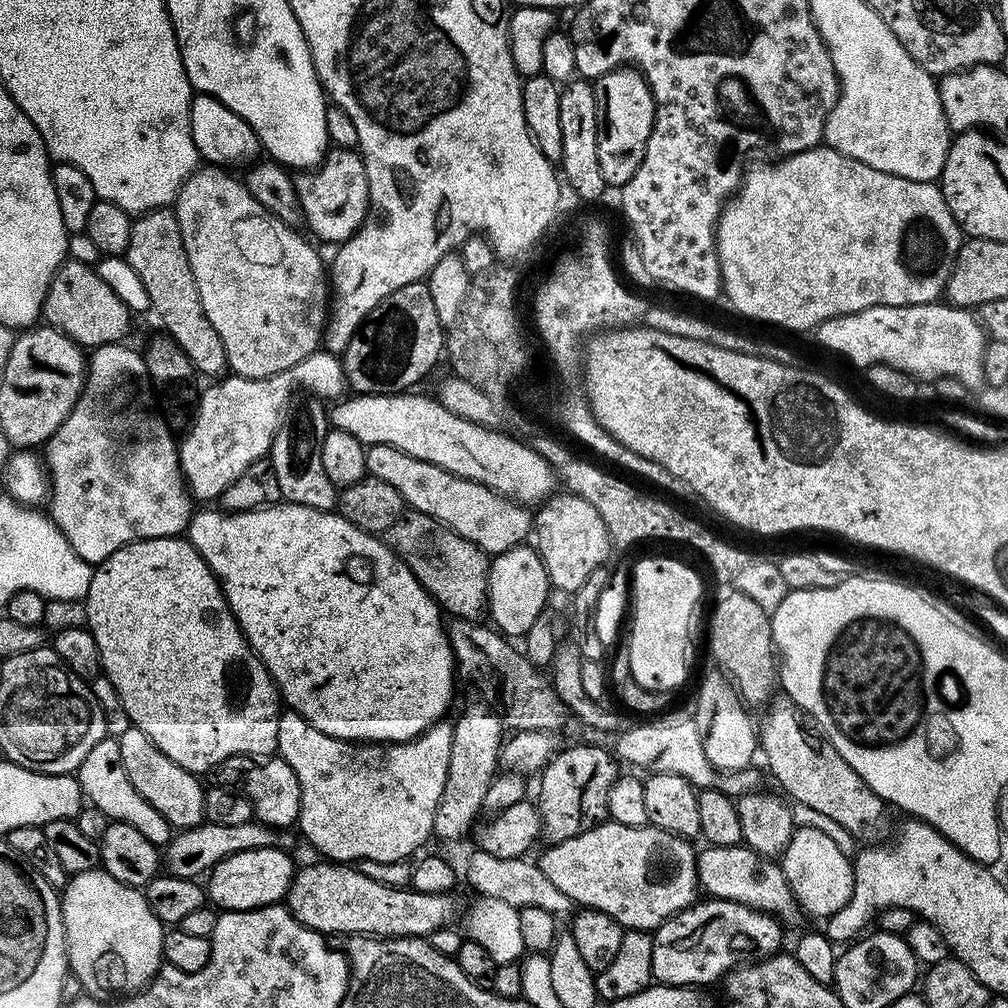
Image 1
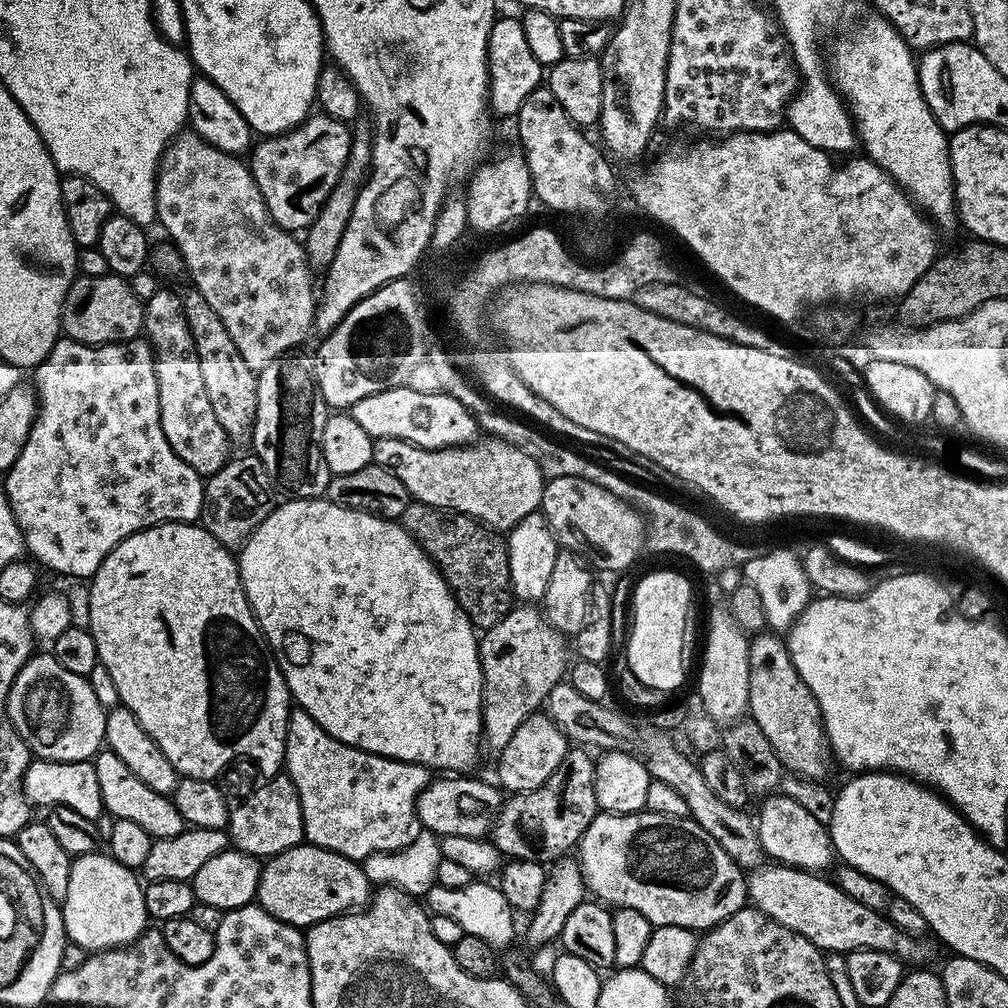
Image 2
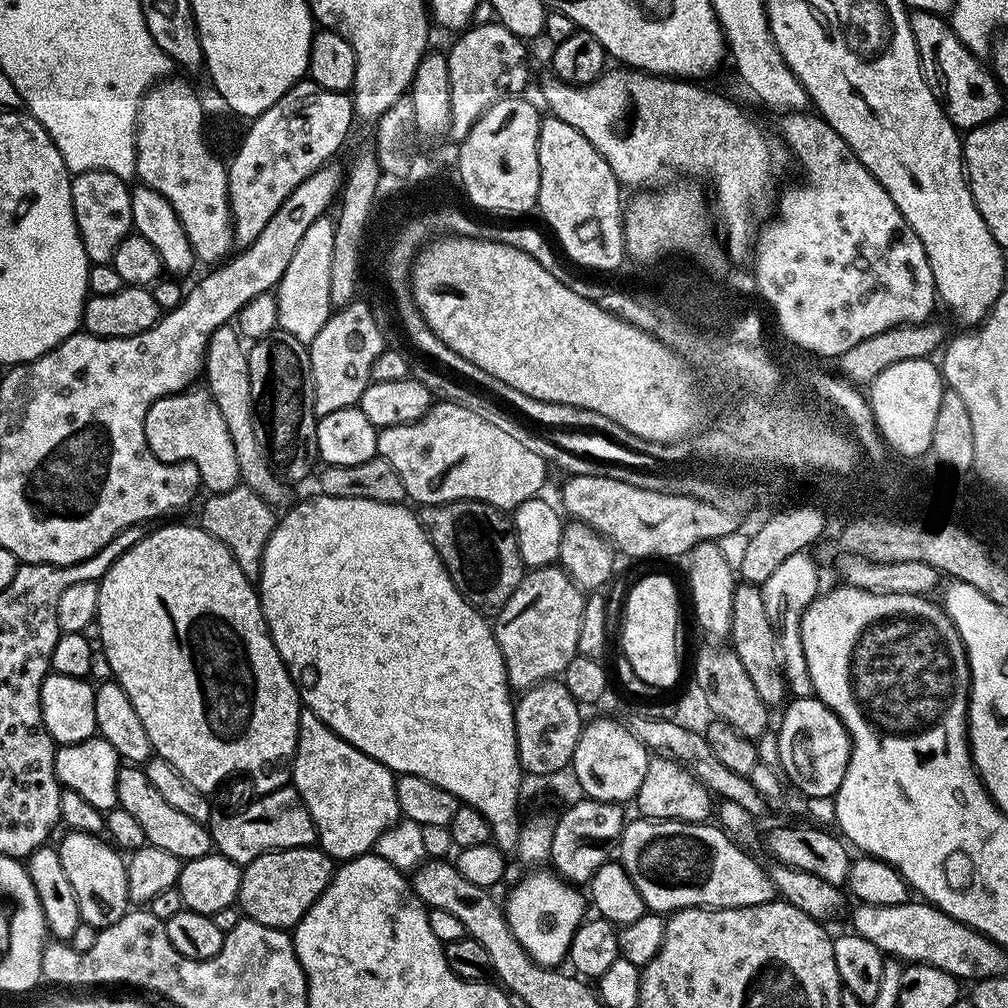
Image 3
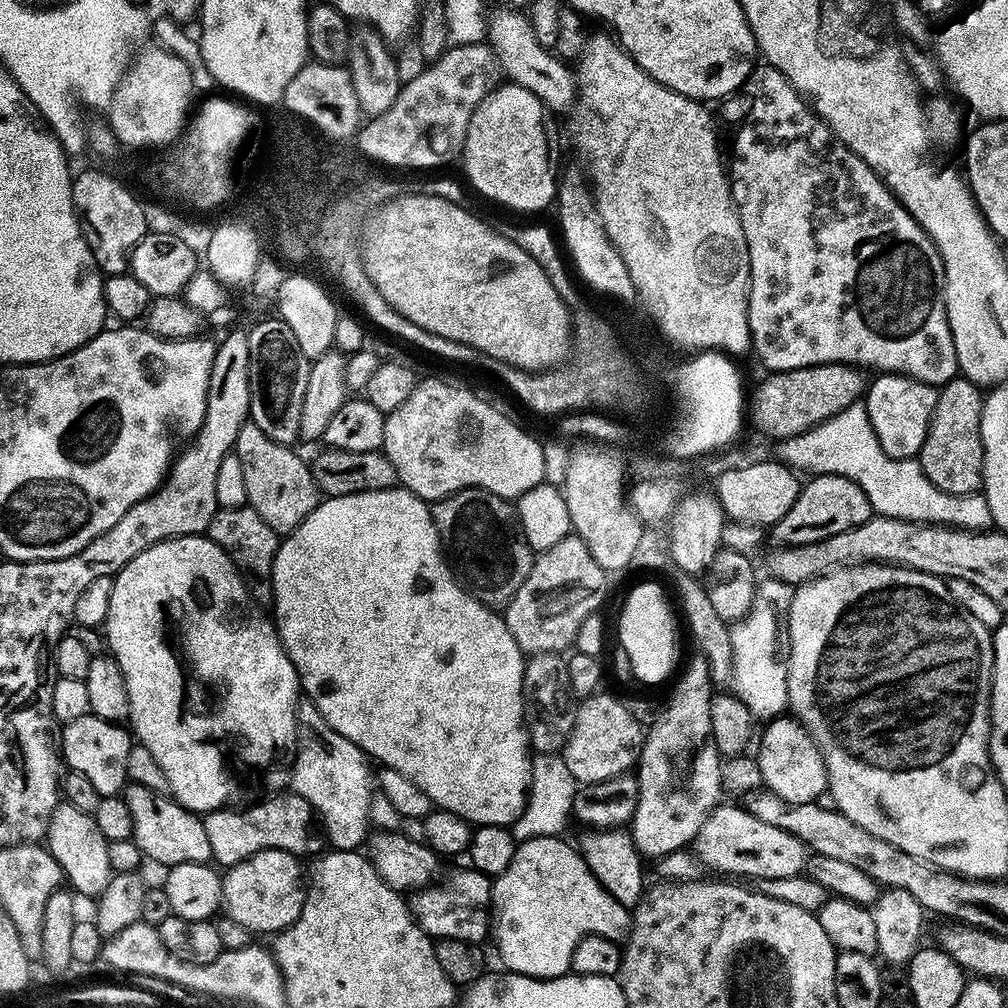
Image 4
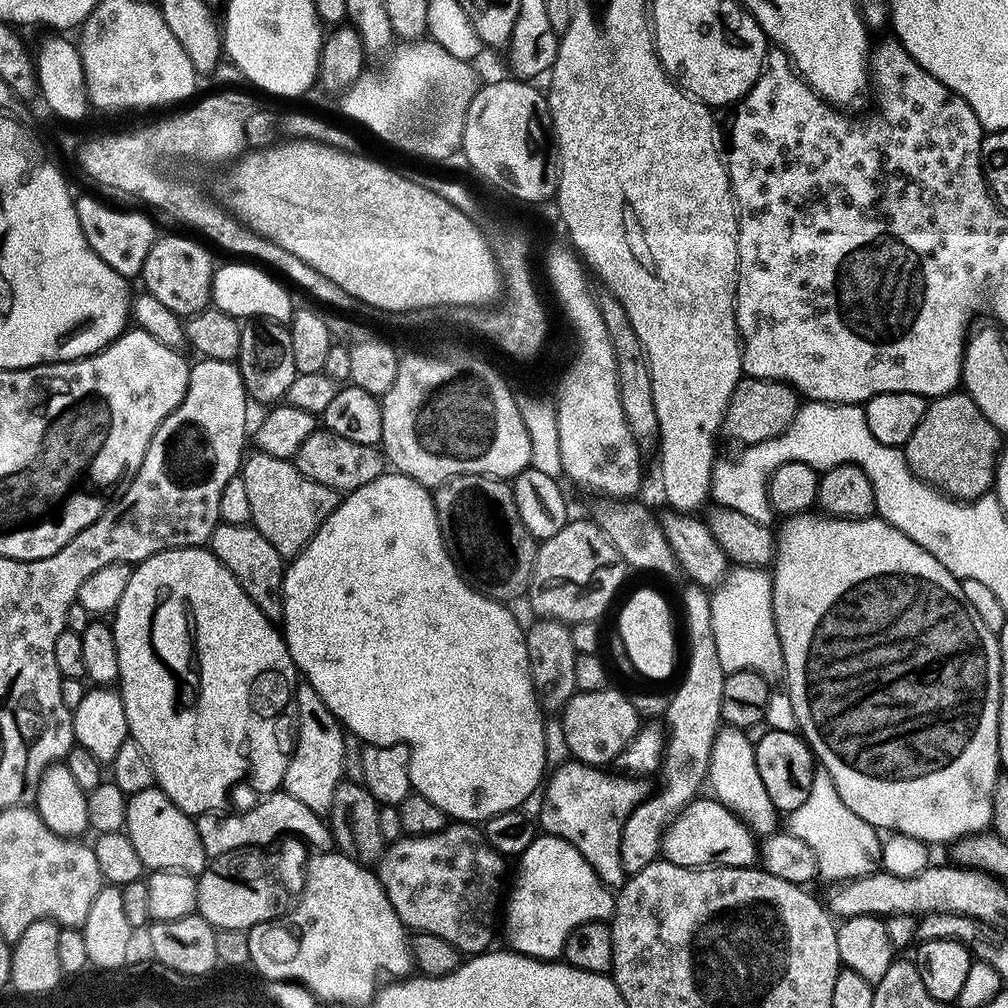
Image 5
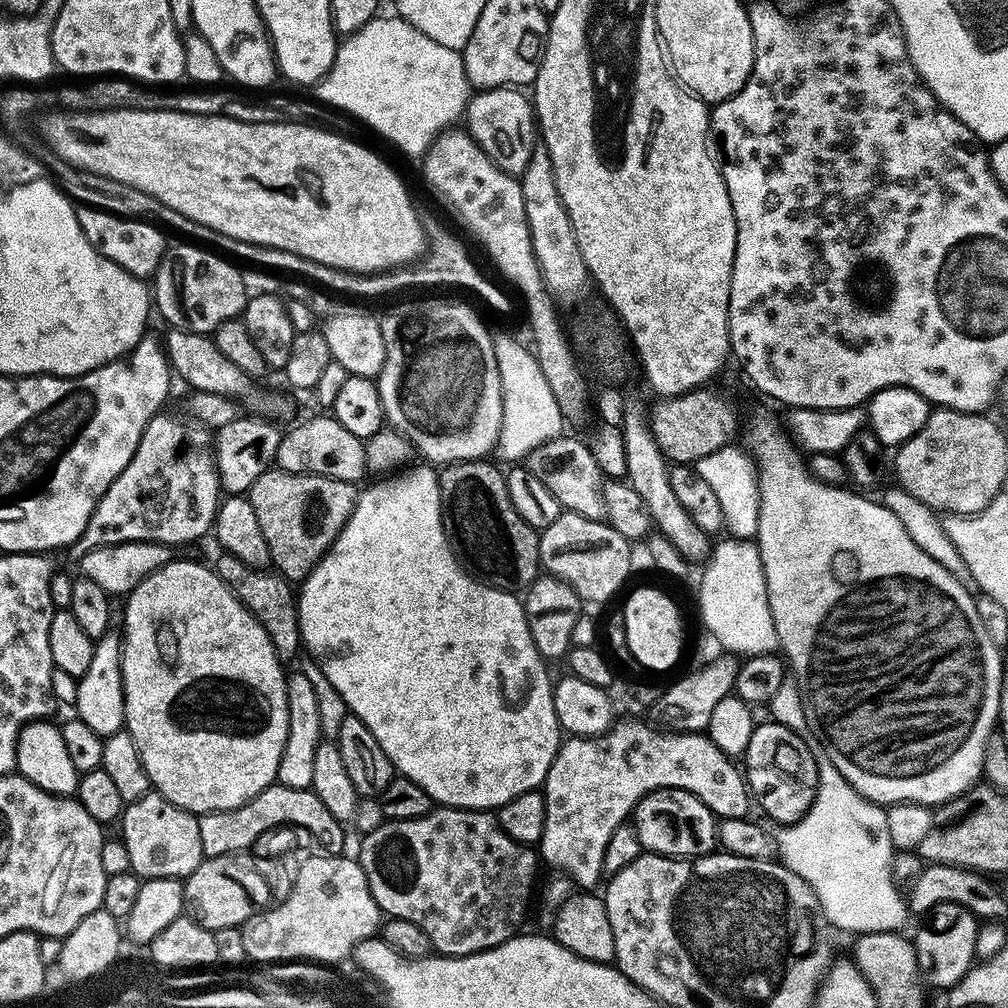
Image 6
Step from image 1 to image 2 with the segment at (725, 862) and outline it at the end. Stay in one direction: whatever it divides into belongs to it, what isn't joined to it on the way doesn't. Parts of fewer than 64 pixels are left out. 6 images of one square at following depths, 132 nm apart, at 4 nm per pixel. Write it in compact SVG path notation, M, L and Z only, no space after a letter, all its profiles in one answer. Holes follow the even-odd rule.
M768 862L747 873L748 899L762 914L766 914L774 922L786 926L786 930L802 934L802 938L814 942L814 946L825 954L829 952L847 954L869 948L895 956L897 960L908 966L924 966L927 965L924 964L927 960L935 958L937 945L931 939L904 931L903 928L889 920L887 915L870 910L868 906L862 906L860 900L850 898L850 894L842 891L831 879L823 880L822 877L824 876L815 871L805 871L803 868Z

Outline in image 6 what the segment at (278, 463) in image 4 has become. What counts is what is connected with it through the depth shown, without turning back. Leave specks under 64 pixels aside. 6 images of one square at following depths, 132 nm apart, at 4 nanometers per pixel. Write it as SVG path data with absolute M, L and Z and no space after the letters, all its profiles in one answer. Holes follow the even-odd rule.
M275 466L263 472L246 493L258 514L258 526L266 537L266 546L275 571L289 582L303 582L328 553L340 531L356 509L356 484L325 476L299 476Z

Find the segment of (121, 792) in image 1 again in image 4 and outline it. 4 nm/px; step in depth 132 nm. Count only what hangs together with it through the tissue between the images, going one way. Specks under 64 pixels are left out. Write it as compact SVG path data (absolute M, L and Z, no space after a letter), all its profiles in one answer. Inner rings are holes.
M129 783L122 795L126 806L130 806L130 818L134 818L132 840L150 859L157 860L163 866L186 862L207 864L212 860L206 826L197 813L186 810L171 795L155 792L146 786Z

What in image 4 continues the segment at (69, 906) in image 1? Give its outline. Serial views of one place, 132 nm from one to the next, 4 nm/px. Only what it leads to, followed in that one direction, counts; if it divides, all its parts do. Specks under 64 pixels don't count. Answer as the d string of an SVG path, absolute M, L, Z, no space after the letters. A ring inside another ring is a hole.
M66 802L56 805L48 823L46 837L48 853L58 862L61 873L73 884L71 887L84 896L99 897L114 873L112 856L108 853L110 842L102 838L102 830L98 830L98 822L94 822L91 812L78 810L78 806L70 806Z

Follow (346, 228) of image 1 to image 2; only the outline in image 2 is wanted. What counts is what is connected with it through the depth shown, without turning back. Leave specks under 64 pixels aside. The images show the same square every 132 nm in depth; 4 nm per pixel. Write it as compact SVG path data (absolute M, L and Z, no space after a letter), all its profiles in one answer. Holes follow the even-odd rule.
M312 114L290 131L261 139L251 149L252 177L266 202L270 218L279 228L300 234L316 221L320 207L330 198L330 190L334 190L346 166L352 133L353 129L343 120Z

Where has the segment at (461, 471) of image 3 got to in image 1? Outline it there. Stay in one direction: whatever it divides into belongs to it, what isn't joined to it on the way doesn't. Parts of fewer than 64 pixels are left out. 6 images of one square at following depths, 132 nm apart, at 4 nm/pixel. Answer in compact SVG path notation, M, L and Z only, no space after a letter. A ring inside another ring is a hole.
M369 444L365 447L364 453L366 454L367 475L378 478L382 482L390 482L390 486L394 486L394 490L398 490L398 494L402 494L405 505L411 511L430 514L434 519L442 521L447 528L453 528L458 534L462 534L462 538L474 542L474 546L478 546L484 552L489 554L505 552L518 547L519 544L523 544L529 539L534 519L533 513L527 507L490 491L485 484L455 476L452 472L442 470L442 466L422 462L422 458L414 458L394 446Z

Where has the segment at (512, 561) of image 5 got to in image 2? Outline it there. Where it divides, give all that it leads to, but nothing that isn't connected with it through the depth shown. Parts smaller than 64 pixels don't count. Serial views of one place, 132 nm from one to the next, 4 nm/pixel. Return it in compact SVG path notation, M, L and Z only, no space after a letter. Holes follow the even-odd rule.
M412 500L406 510L402 510L398 523L433 560L444 581L449 586L454 585L458 606L477 629L485 630L495 626L513 609L508 541L497 529L480 523L473 516L450 512L446 508L435 508L417 500ZM456 568L460 571L457 576Z

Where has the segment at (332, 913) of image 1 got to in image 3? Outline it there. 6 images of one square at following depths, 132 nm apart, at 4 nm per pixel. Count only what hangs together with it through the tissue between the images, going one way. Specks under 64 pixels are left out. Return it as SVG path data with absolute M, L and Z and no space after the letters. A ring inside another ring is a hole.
M319 846L311 848L279 848L277 852L267 852L254 862L243 865L240 873L240 894L238 908L247 919L254 922L262 922L262 926L270 926L281 930L295 929L296 924L314 906L314 902L326 890L326 886L332 880L334 861L332 857L324 853Z

